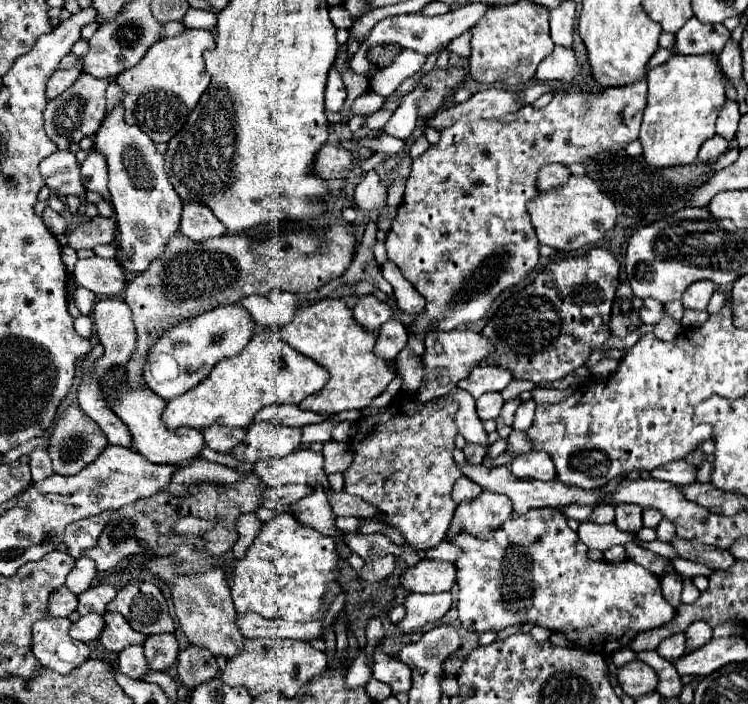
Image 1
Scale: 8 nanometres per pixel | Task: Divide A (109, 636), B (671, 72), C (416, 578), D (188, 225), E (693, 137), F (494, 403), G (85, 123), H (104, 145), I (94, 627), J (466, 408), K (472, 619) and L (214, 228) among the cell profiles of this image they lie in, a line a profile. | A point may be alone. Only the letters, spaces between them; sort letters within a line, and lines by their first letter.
A
B E
C
D L
F
G
H
I
J
K

